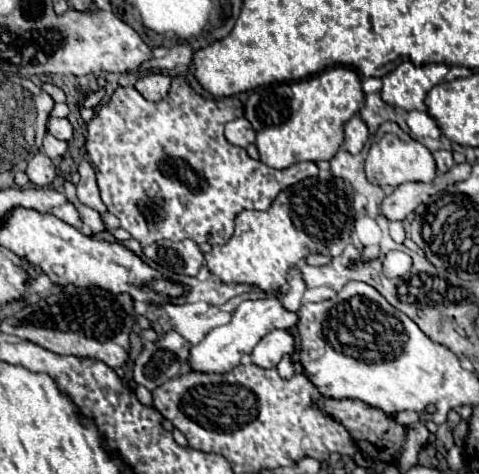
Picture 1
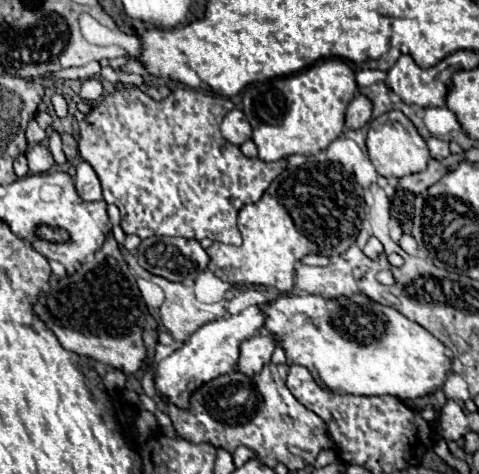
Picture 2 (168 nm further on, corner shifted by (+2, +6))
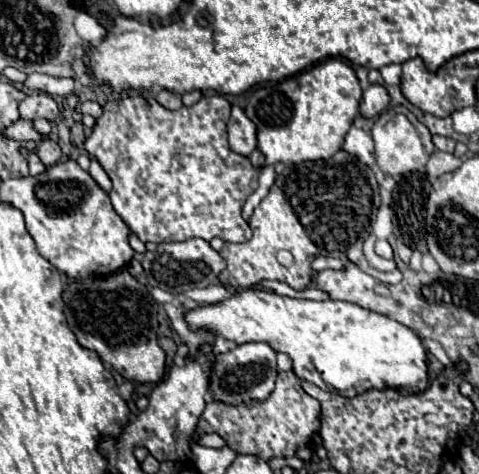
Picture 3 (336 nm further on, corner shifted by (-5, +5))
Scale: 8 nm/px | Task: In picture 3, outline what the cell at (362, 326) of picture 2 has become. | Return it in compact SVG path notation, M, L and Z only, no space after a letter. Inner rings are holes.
M247 289L231 299L197 307L185 315L191 329L209 329L235 343L265 341L291 357L293 365L311 361L321 377L338 393L355 397L369 389L403 389L421 393L429 385L429 351L419 333L399 321L343 301L291 299L263 289ZM349 353L349 361L347 361ZM365 385L365 387L363 387ZM361 387L361 389L359 389Z

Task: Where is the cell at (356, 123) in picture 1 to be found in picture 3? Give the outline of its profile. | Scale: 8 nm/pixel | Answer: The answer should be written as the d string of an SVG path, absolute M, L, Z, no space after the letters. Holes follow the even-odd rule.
M371 85L365 93L363 93L363 99L361 99L361 115L365 119L371 119L371 117L377 117L385 107L389 105L389 95L385 91L385 87L381 85Z

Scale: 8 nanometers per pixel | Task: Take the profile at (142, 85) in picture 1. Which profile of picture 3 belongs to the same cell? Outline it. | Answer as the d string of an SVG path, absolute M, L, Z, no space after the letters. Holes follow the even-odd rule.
M159 91L157 93L157 101L163 107L167 107L167 109L179 109L183 105L181 99L179 99L179 95L177 93L171 93L171 91Z

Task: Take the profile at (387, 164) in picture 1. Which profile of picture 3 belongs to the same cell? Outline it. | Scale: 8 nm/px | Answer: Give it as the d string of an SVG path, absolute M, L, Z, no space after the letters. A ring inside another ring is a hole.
M381 113L379 119L373 125L373 141L375 141L375 159L377 165L381 167L383 173L395 177L395 175L403 175L403 173L411 173L411 171L423 171L427 159L431 157L431 153L435 151L433 143L431 143L431 133L423 127L423 133L401 113Z

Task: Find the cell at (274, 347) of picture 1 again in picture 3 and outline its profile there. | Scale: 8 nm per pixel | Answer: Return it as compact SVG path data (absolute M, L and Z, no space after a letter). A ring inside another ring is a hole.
M243 343L233 351L221 353L215 359L215 373L211 377L211 393L215 399L237 405L249 399L263 401L275 387L277 377L277 361L275 351L267 343Z

